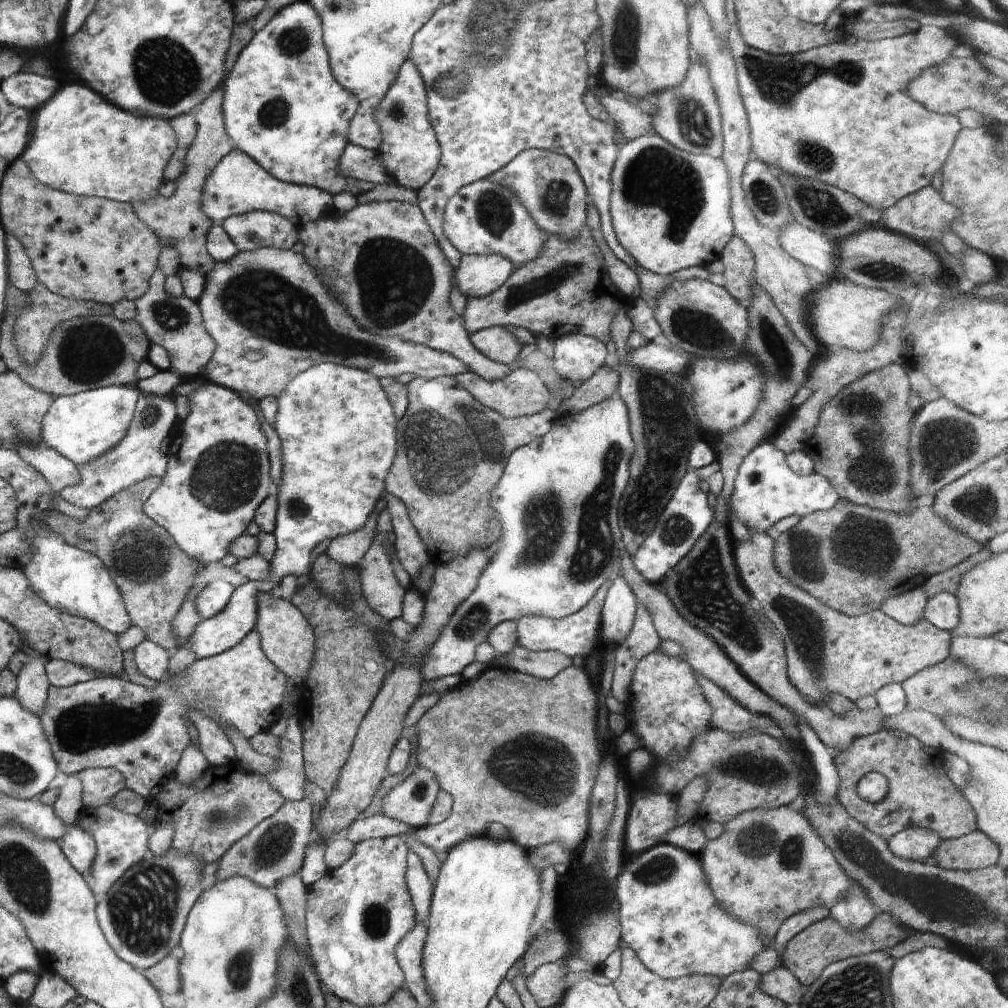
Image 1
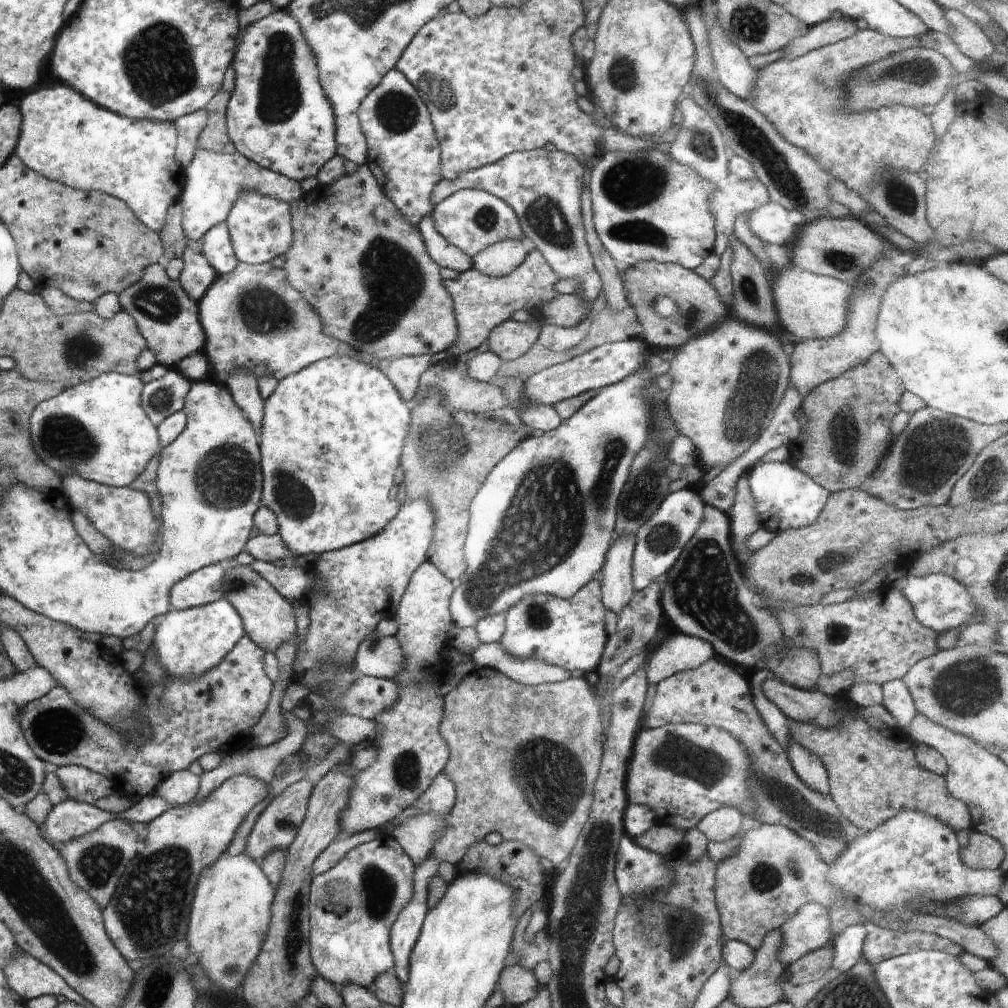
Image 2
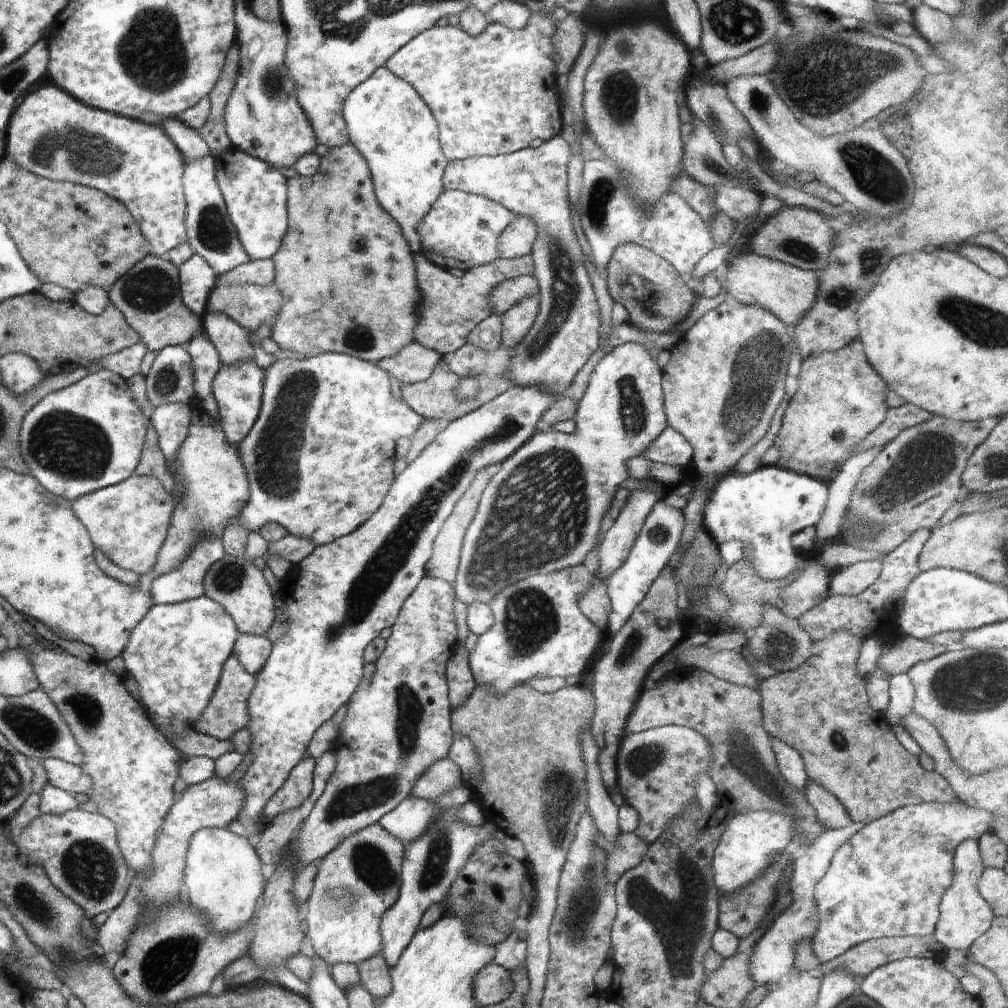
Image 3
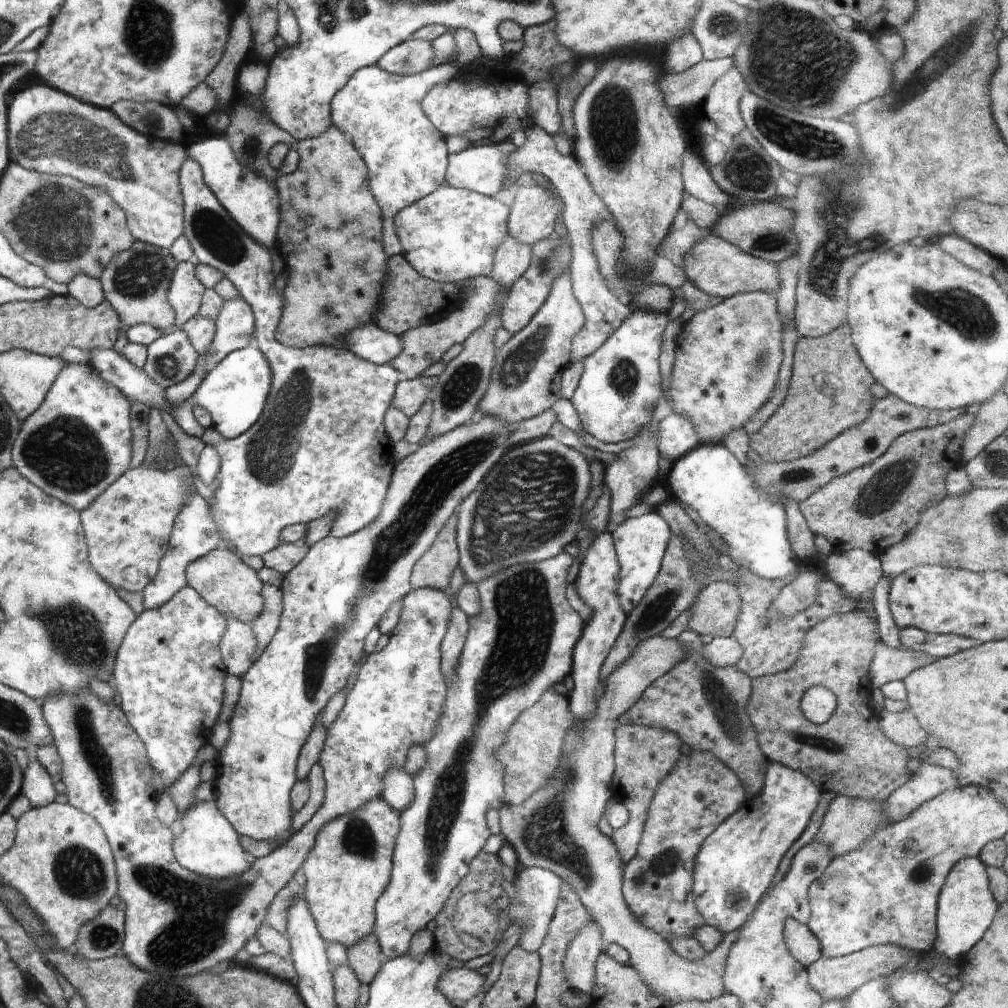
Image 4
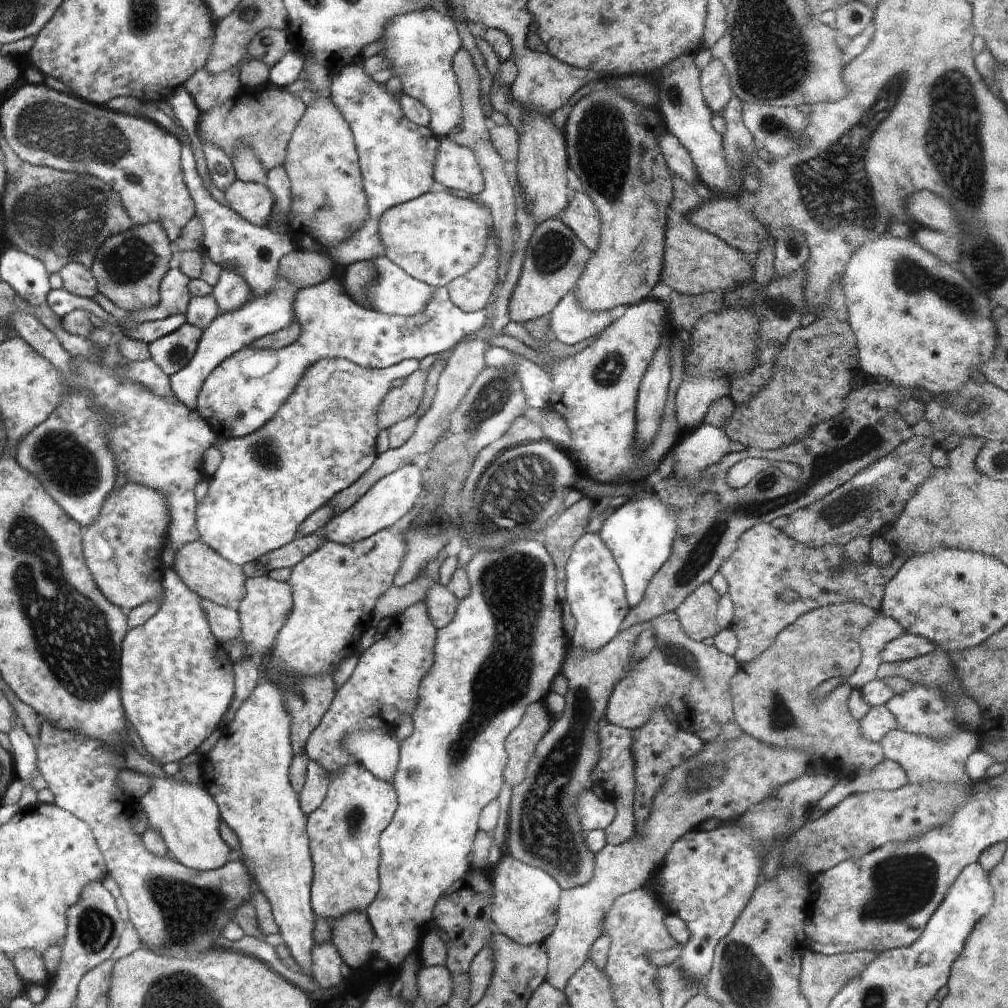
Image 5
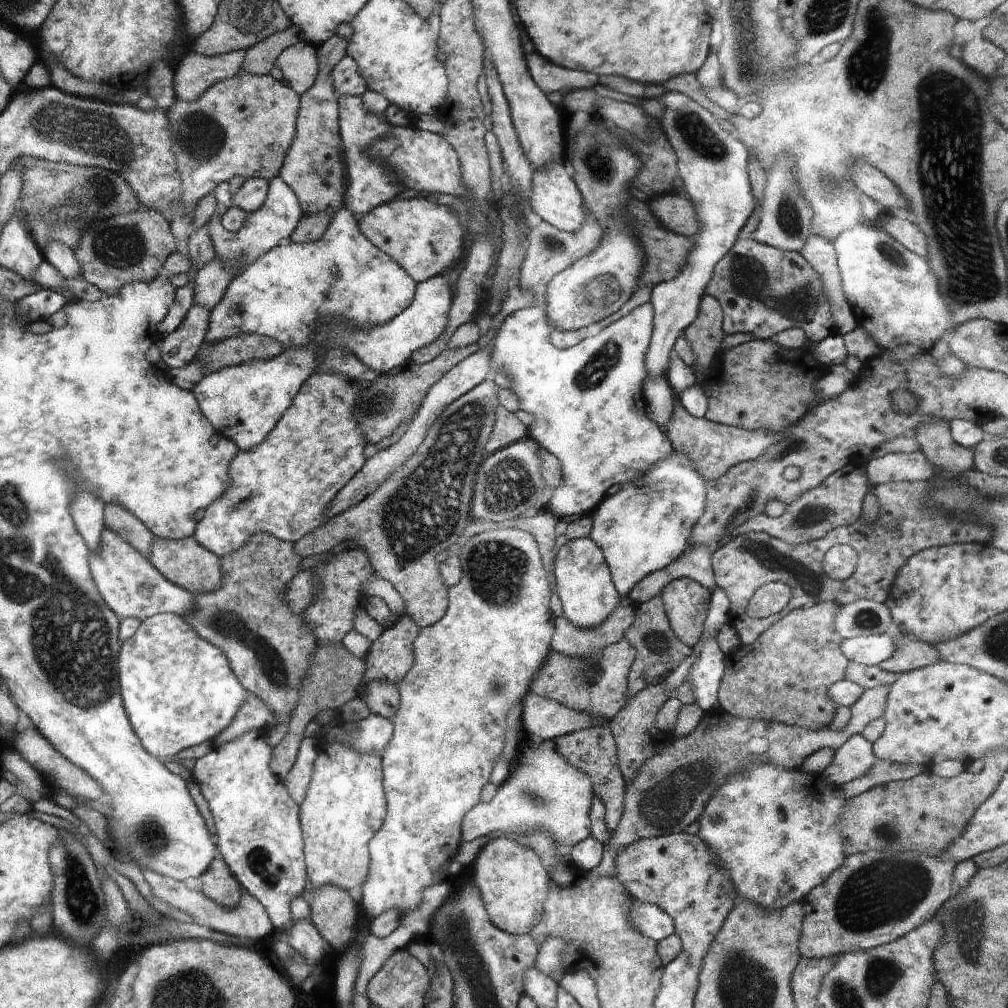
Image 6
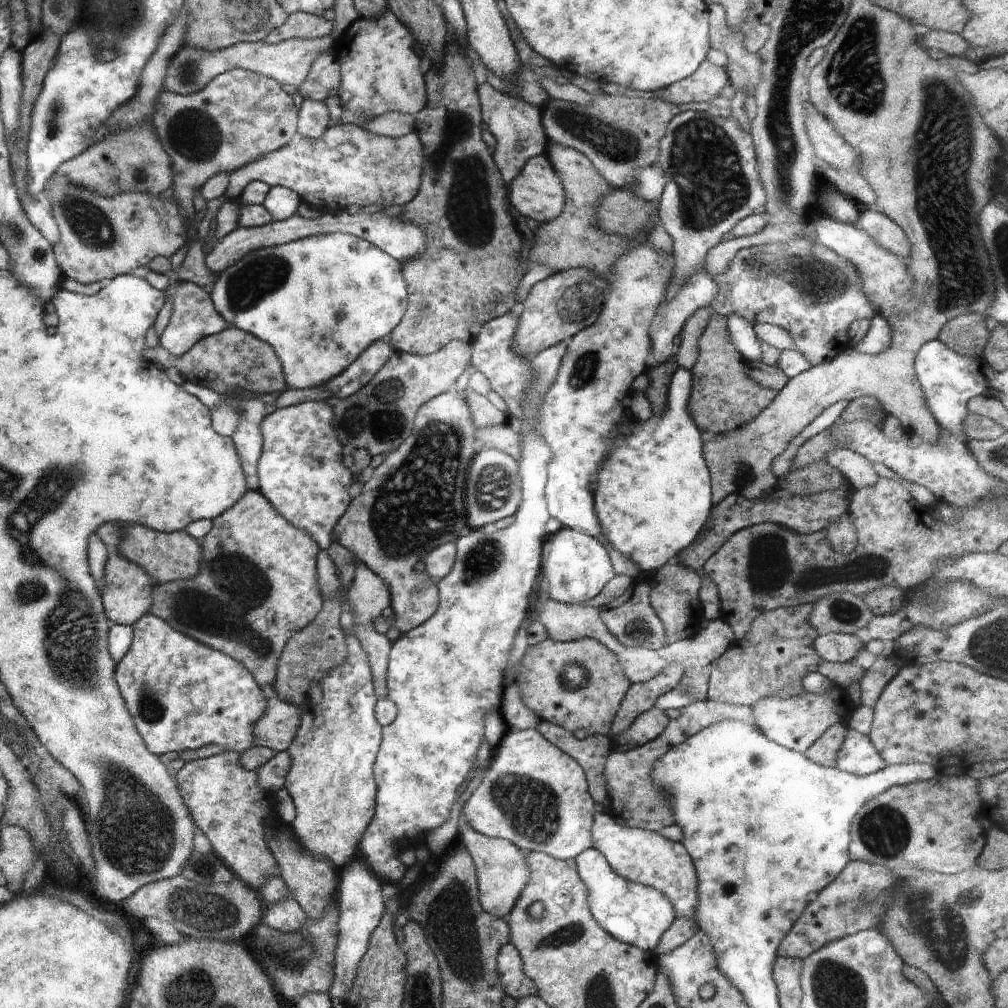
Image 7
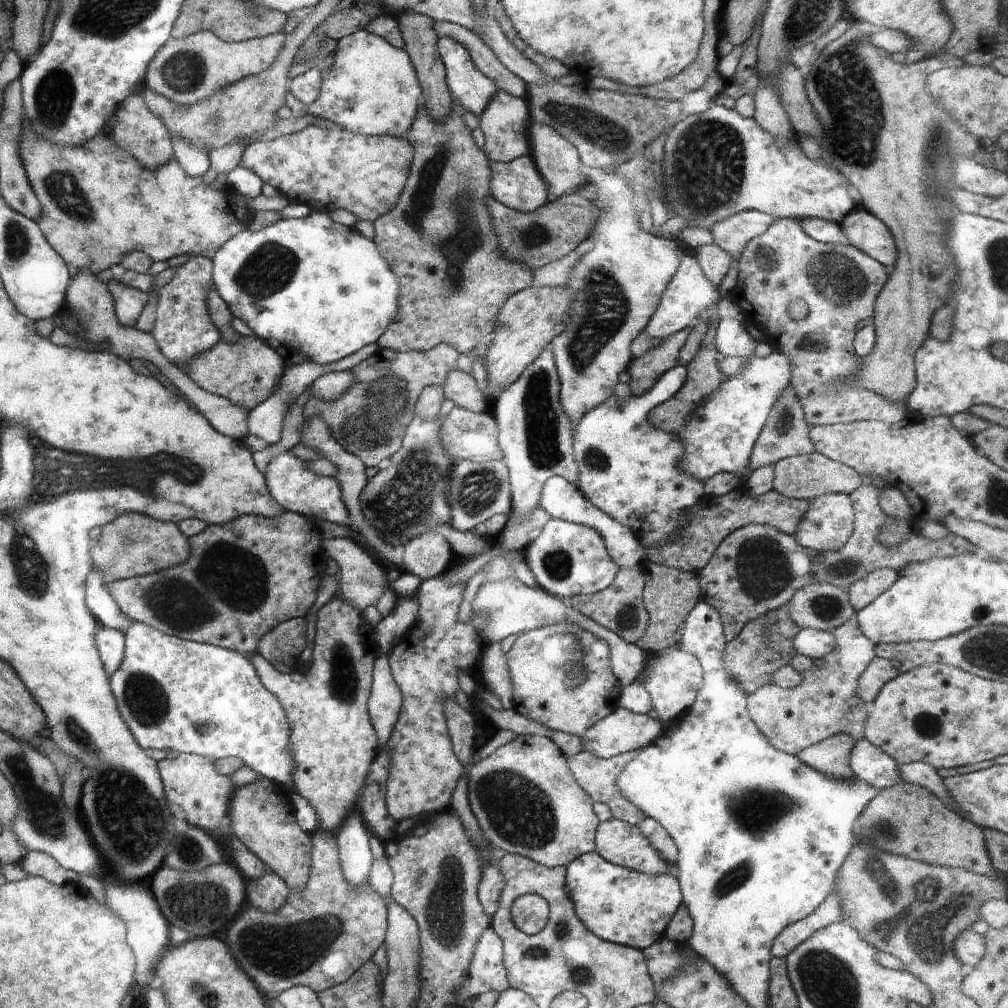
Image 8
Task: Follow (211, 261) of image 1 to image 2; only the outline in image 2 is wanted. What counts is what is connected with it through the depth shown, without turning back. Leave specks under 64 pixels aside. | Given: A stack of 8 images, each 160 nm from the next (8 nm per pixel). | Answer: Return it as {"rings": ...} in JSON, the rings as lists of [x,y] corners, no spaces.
{"rings":[[[227,68],[222,90],[207,104],[207,126],[199,136],[198,147],[213,153],[231,153],[235,151],[234,142],[227,135],[227,104],[235,90],[235,70]]]}

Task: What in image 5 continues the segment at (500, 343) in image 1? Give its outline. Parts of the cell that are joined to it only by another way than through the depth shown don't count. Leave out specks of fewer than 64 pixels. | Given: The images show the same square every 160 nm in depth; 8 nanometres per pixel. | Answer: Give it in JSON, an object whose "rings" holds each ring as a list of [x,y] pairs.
{"rings":[[[554,220],[541,222],[533,230],[521,262],[521,273],[517,278],[509,298],[509,317],[514,322],[528,323],[535,319],[548,316],[563,296],[568,294],[582,276],[588,260],[593,252],[580,244],[580,239],[572,236],[568,228],[552,228]]]}

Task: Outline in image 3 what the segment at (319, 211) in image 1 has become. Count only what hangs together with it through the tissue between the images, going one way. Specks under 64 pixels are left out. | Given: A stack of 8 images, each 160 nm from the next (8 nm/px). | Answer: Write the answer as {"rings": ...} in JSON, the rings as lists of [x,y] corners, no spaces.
{"rings":[[[144,114],[142,120],[152,122],[152,124],[162,124],[161,127],[168,132],[168,136],[182,149],[185,164],[193,163],[212,155],[207,141],[196,130],[185,125],[180,119],[158,118],[154,114]]]}

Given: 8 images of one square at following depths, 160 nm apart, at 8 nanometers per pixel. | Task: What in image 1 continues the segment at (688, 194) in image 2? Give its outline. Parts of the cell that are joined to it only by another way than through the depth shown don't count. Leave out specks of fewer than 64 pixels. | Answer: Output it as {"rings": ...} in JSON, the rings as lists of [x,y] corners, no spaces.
{"rings":[[[656,133],[618,142],[618,146],[611,172],[609,211],[620,246],[629,252],[641,268],[664,276],[693,266],[706,267],[720,259],[724,247],[734,236],[730,218],[731,184],[725,157],[687,153]]]}

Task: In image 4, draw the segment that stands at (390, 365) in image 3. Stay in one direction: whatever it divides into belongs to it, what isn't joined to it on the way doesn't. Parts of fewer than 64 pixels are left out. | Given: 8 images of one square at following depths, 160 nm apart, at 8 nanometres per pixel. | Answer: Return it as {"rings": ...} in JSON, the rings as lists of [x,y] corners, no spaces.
{"rings":[[[476,277],[465,280],[462,284],[469,285],[469,288],[473,291],[467,296],[466,300],[462,300],[463,302],[458,310],[440,321],[410,329],[401,336],[403,349],[388,364],[394,367],[402,378],[406,380],[420,378],[422,372],[431,364],[439,361],[449,348],[452,348],[456,343],[463,343],[474,330],[483,322],[486,322],[489,315],[495,312],[497,297],[501,296],[501,288],[498,282],[492,277]]]}

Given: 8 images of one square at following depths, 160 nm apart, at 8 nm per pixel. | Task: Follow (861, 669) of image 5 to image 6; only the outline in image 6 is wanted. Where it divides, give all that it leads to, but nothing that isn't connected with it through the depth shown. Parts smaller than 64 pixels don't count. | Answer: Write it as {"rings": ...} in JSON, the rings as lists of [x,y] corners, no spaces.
{"rings":[[[862,599],[841,606],[835,627],[843,639],[881,635],[892,624],[893,618],[886,603]]]}

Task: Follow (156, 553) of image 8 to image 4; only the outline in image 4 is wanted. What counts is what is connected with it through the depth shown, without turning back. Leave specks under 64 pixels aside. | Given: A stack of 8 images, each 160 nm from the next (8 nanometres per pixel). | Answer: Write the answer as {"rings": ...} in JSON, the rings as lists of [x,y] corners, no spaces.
{"rings":[[[219,547],[206,556],[191,562],[185,570],[188,586],[203,595],[204,600],[224,614],[224,616],[240,619],[245,623],[253,623],[263,611],[263,582],[258,579],[257,572],[248,567],[236,553],[228,548]]]}

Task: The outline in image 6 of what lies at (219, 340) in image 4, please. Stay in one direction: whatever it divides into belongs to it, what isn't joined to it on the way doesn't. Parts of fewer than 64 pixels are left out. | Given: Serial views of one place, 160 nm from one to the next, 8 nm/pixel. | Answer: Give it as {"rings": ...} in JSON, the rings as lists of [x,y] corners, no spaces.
{"rings":[[[274,177],[269,180],[269,191],[264,204],[257,211],[245,213],[244,224],[238,232],[231,233],[229,230],[226,230],[222,226],[222,217],[218,216],[218,210],[215,210],[216,212],[212,214],[208,224],[208,232],[213,242],[215,254],[220,260],[223,260],[224,263],[229,263],[232,267],[240,270],[255,263],[265,252],[278,246],[280,241],[289,241],[290,236],[292,236],[292,233],[296,230],[296,226],[298,226],[298,221],[303,217],[303,212],[297,196],[280,177]]]}

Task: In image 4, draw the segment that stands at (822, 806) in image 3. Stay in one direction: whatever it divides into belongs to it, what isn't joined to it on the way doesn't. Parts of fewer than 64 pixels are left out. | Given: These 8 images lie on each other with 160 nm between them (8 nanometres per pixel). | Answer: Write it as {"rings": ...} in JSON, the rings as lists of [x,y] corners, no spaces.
{"rings":[[[834,795],[825,808],[823,819],[814,839],[831,848],[833,858],[846,854],[862,843],[880,827],[887,825],[881,816],[883,815],[883,802],[872,803],[862,799],[853,799],[844,795]]]}

